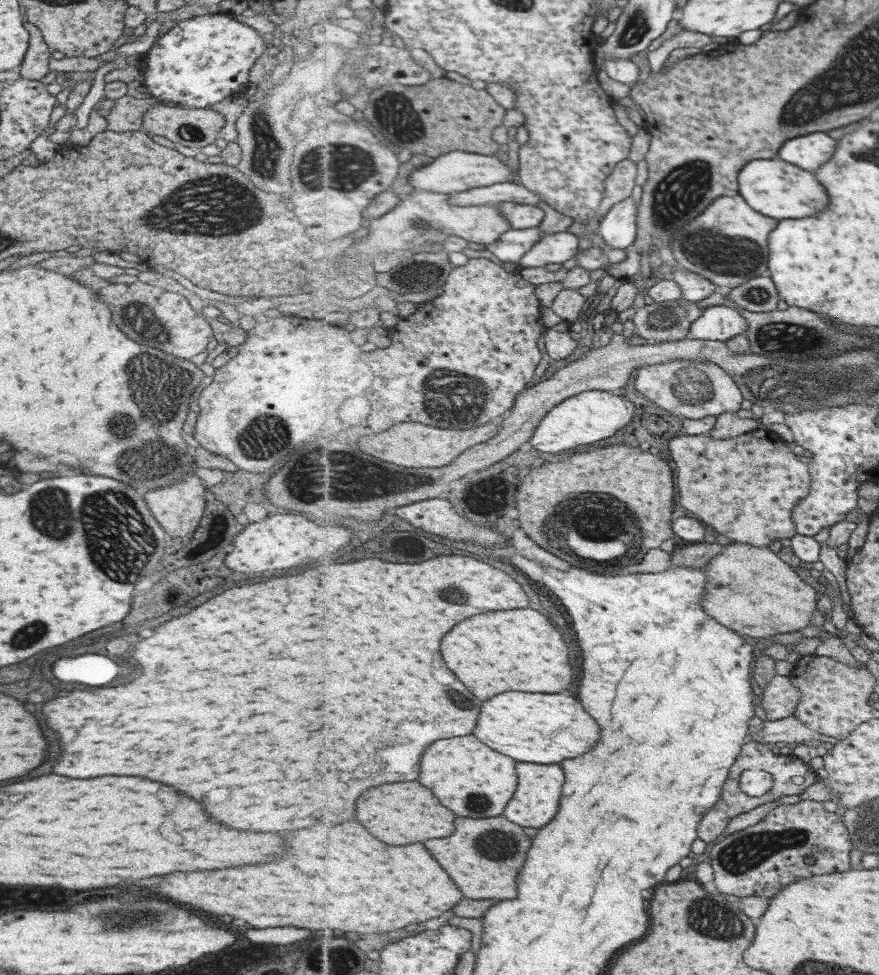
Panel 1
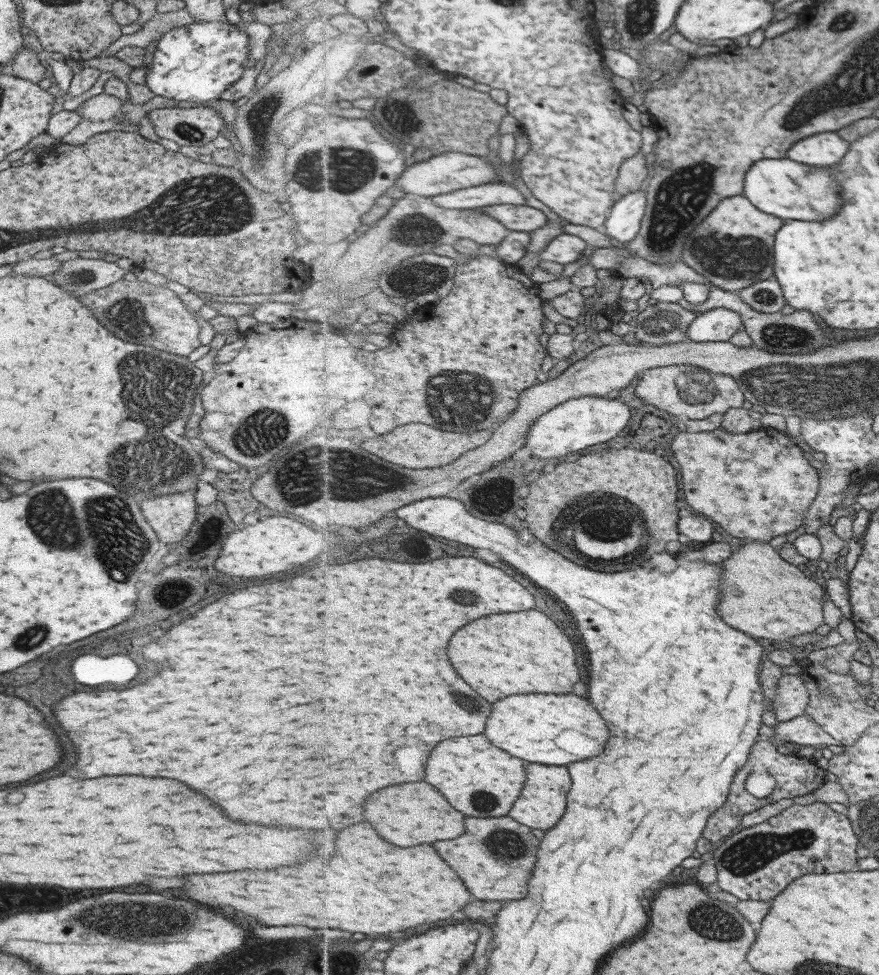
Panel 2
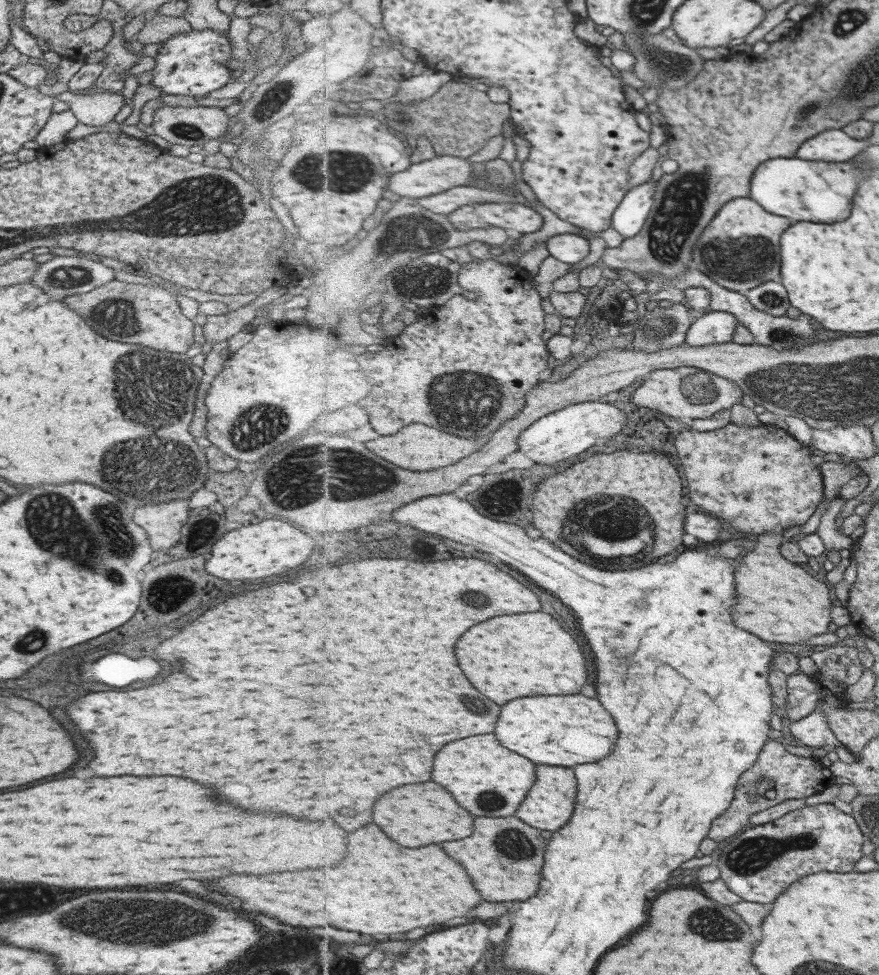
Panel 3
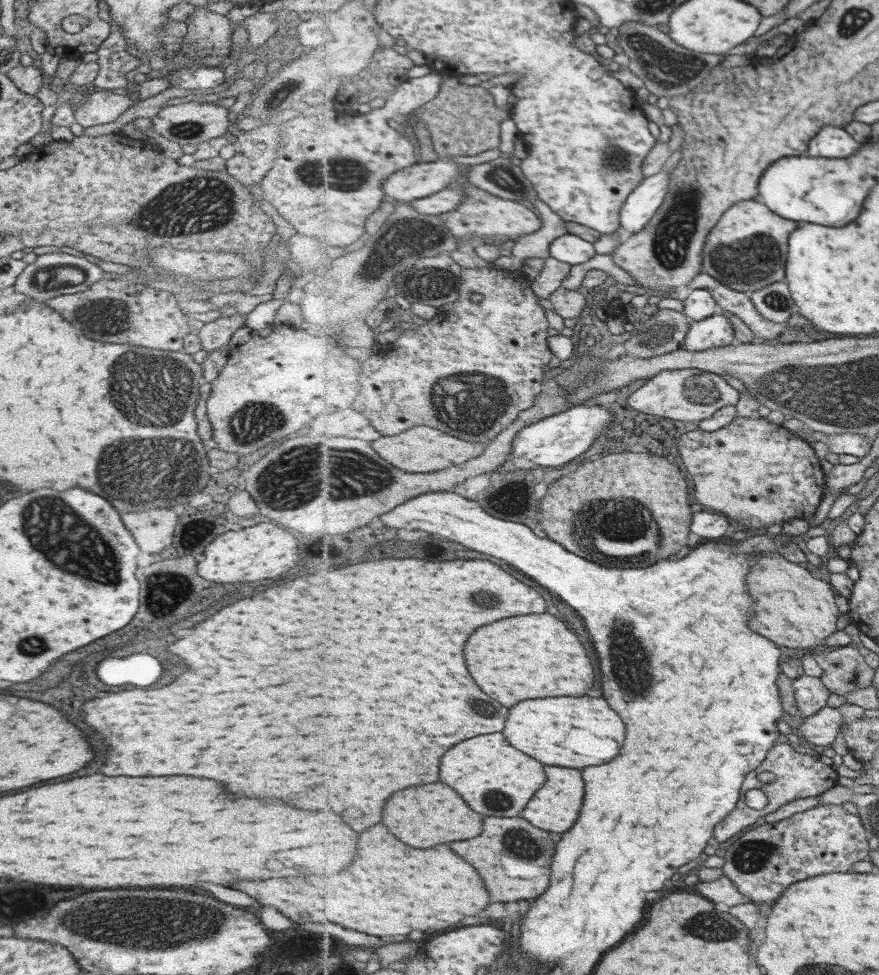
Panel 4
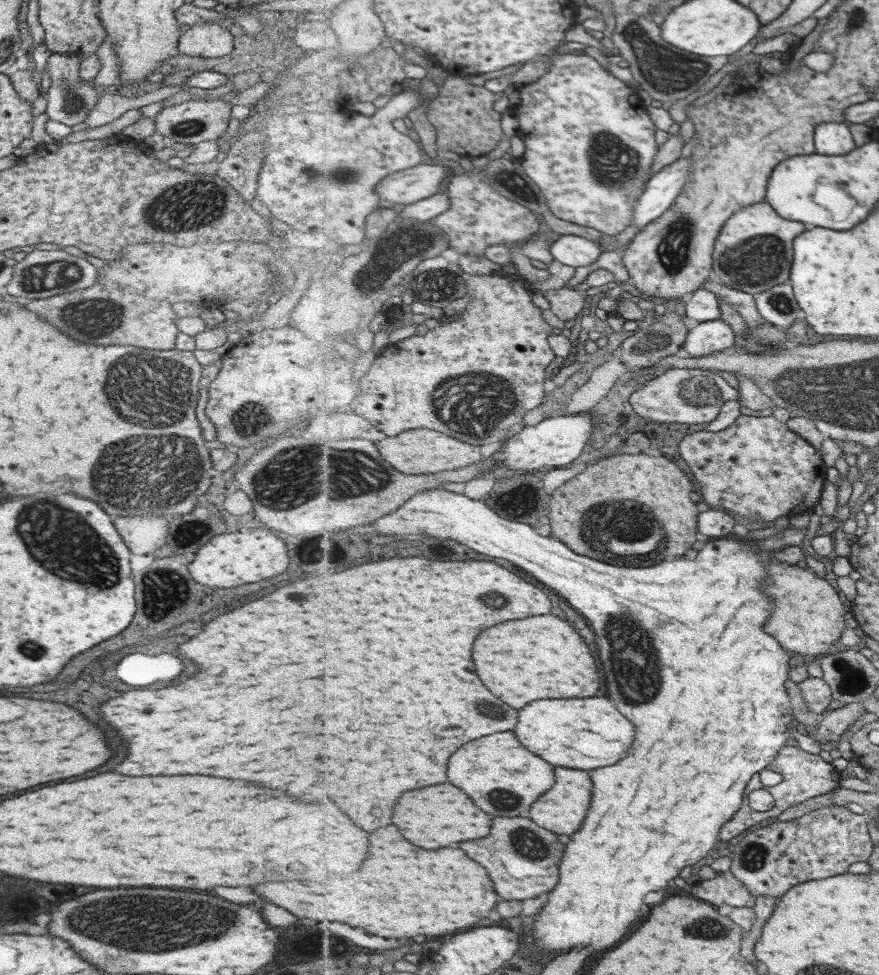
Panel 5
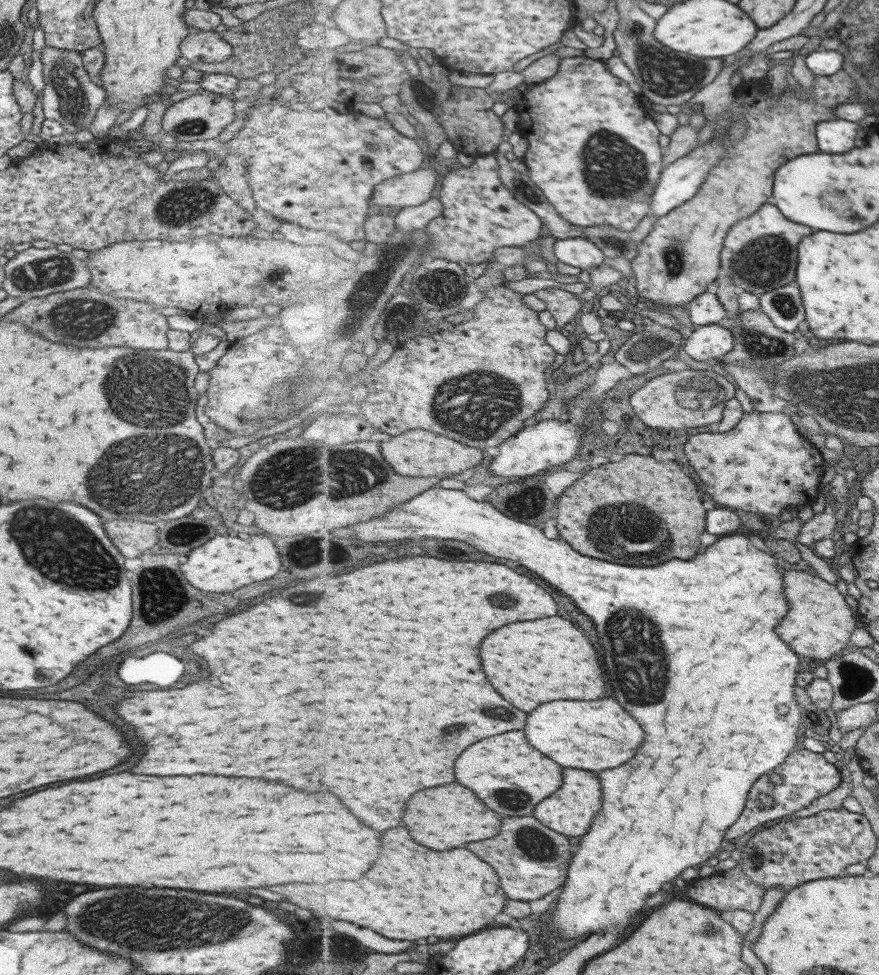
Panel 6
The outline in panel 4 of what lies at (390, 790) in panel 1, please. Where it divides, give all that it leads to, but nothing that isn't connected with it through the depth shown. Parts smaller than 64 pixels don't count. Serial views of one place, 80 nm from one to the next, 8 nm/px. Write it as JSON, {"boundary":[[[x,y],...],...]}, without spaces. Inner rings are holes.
{"boundary":[[[437,782],[429,786],[417,786],[397,792],[389,800],[389,812],[385,812],[385,826],[393,828],[401,840],[415,848],[433,848],[455,840],[477,838],[483,832],[483,816],[469,808],[469,804],[449,784]]]}

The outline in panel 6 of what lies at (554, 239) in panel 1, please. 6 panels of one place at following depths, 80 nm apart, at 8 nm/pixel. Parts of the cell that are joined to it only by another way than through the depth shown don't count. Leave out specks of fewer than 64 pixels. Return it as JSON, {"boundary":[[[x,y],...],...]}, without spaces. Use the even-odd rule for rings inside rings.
{"boundary":[[[582,237],[559,239],[554,250],[561,262],[588,271],[602,265],[605,260],[599,244]]]}

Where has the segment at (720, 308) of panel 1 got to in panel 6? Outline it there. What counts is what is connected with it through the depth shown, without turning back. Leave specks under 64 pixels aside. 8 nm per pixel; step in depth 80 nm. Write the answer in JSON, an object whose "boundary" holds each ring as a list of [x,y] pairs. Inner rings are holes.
{"boundary":[[[710,324],[698,326],[688,335],[683,350],[695,361],[723,360],[726,354],[733,351],[735,337],[727,326]]]}

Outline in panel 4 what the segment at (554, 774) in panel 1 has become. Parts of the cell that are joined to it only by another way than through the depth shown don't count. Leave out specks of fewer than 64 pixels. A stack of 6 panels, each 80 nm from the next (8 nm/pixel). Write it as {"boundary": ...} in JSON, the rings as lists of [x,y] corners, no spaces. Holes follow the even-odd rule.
{"boundary":[[[561,766],[549,768],[549,784],[545,784],[545,788],[541,788],[541,796],[537,796],[537,800],[533,800],[533,804],[529,804],[529,808],[524,810],[525,816],[523,817],[539,828],[563,834],[575,826],[575,822],[581,814],[581,808],[583,808],[583,798],[585,798],[585,780],[583,780],[581,770],[561,768]]]}

